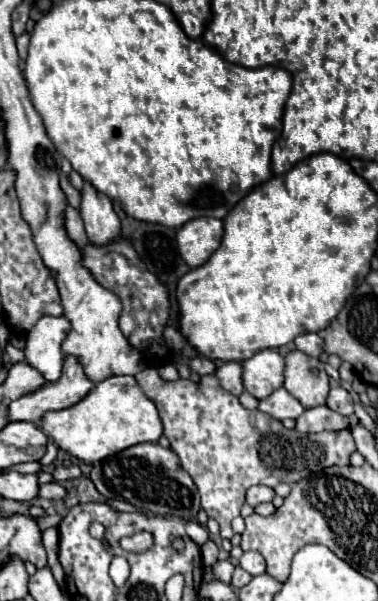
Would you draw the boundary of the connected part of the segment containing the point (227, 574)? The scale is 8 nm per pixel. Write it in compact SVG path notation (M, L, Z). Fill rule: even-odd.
M216 561L212 565L212 575L214 575L214 579L218 579L222 583L230 583L230 577L232 577L234 569L235 566L230 561Z

